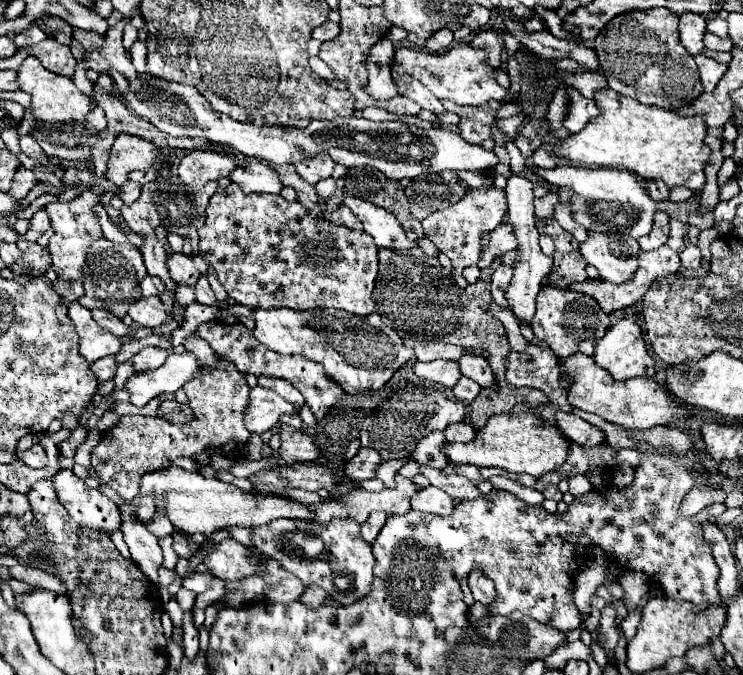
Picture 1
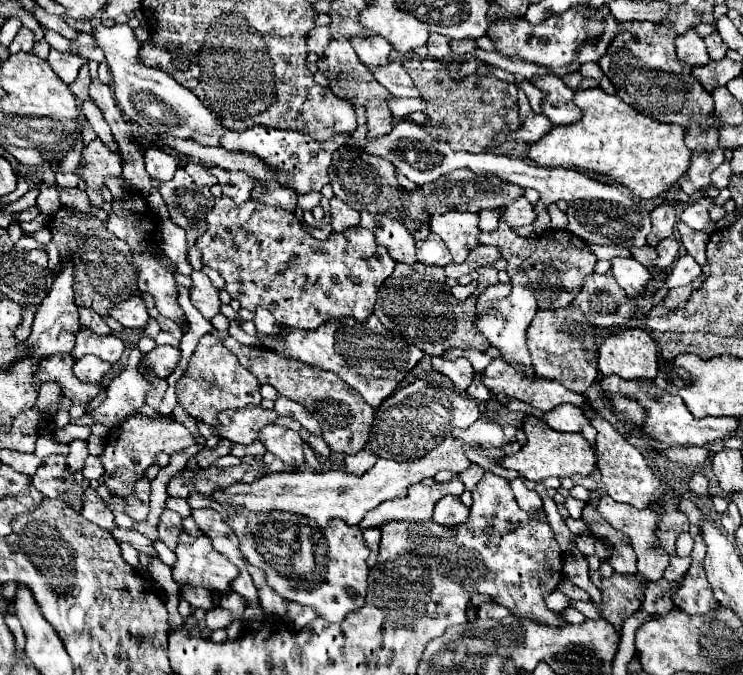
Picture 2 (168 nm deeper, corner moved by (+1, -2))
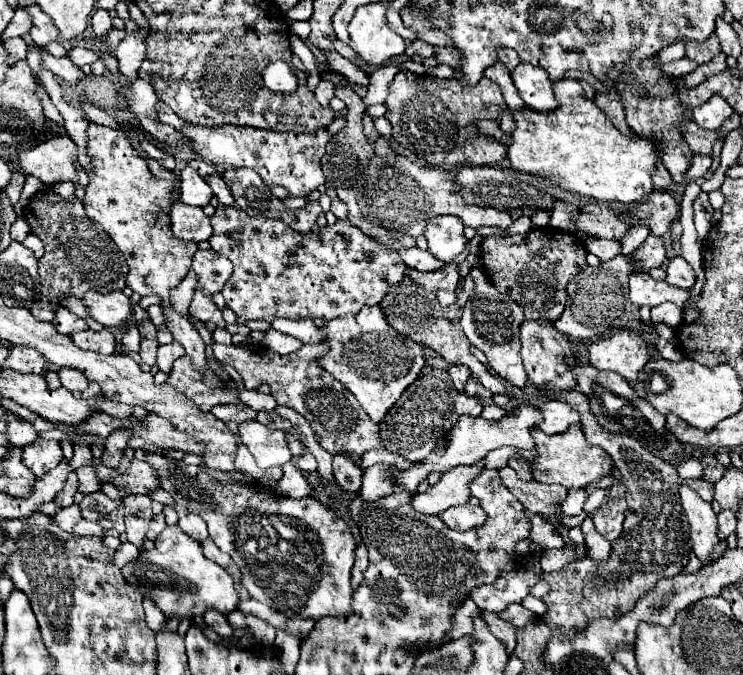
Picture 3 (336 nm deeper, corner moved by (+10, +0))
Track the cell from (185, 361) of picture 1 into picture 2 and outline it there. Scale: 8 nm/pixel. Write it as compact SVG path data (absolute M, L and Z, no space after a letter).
M135 345L130 352L127 369L119 373L113 379L113 383L109 383L107 399L91 411L95 421L113 429L125 417L133 415L139 407L145 405L145 393L153 389L153 383L149 383L145 375L139 373L138 363L131 361L131 359L142 359L143 355Z

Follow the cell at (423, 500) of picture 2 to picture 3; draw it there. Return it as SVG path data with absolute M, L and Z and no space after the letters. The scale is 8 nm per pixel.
M478 461L478 465L458 465L452 471L444 473L442 479L428 487L426 493L416 493L412 497L412 505L416 511L426 515L440 515L442 511L468 503L470 495L470 483L480 475L480 471L486 469L484 461Z

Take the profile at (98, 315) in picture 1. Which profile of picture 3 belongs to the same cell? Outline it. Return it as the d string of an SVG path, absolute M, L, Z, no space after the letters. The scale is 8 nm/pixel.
M60 307L56 311L56 317L54 317L52 323L54 323L56 331L62 331L62 335L72 335L76 331L86 331L88 329L84 319L80 319L78 315L70 313L66 307Z

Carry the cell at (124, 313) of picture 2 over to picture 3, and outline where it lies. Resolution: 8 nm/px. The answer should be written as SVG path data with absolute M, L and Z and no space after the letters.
M88 291L82 301L88 309L88 315L104 327L116 327L130 315L130 299L122 291L104 295L98 291Z

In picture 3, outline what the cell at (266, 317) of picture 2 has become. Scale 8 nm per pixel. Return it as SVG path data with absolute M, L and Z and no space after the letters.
M274 319L272 321L272 329L280 331L280 333L286 333L286 335L292 335L304 343L318 343L318 341L324 341L326 339L326 331L316 327L312 319Z

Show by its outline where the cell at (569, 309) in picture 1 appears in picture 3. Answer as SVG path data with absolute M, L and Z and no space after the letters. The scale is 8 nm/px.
M524 321L520 327L520 341L522 341L522 361L528 375L528 383L538 389L560 389L568 391L576 387L572 369L566 361L572 361L574 343L566 341L566 337L554 327L550 321Z

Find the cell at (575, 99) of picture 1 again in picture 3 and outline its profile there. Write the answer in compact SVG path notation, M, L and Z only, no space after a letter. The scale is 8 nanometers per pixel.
M520 63L514 69L512 79L522 101L528 107L536 111L554 111L558 107L552 93L552 81L546 71L542 71L542 67L534 67L532 63Z

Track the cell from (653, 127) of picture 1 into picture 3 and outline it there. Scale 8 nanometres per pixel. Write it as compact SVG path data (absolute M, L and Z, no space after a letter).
M560 79L554 83L554 97L558 99L558 107L554 111L542 113L526 107L526 111L510 111L516 129L506 135L500 129L500 117L476 121L476 129L484 137L494 137L506 145L506 157L514 171L526 173L548 187L558 187L568 193L576 193L582 197L592 197L596 201L620 201L620 203L638 203L646 195L652 193L652 173L656 171L658 151L654 141L632 135L622 135L612 121L584 95L584 89L578 81Z

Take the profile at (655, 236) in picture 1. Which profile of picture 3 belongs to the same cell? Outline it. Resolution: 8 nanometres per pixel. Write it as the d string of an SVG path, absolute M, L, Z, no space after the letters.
M654 191L654 195L650 193L638 205L640 207L634 205L629 209L630 215L644 221L648 225L650 233L654 233L658 237L666 235L672 221L678 217L678 205L676 205L674 197L670 197L666 191Z

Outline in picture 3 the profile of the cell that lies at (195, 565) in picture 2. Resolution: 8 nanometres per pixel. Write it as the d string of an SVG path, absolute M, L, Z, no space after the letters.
M172 525L172 527L166 527L160 537L154 541L154 549L150 551L142 551L138 555L138 559L134 559L132 563L124 565L122 567L122 575L126 579L126 583L130 587L138 587L138 589L150 589L150 599L156 603L156 607L168 617L176 617L178 621L182 619L188 619L188 621L194 621L194 617L202 617L208 609L216 609L224 615L232 613L236 607L238 607L238 595L236 595L236 589L234 589L234 581L232 577L220 567L216 565L214 561L206 559L204 553L202 553L202 547L198 541L190 539L186 533L182 533L182 529L178 525Z

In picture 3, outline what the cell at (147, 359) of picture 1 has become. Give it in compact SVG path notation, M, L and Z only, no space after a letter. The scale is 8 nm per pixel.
M170 343L170 345L160 345L158 347L158 357L156 357L156 365L162 369L162 371L166 371L166 373L170 373L170 369L172 369L172 363L178 359L178 357L182 357L184 355L184 347L180 345L180 343Z

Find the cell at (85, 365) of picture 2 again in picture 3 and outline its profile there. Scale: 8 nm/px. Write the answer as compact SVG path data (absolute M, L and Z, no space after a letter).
M60 369L58 377L62 381L62 387L66 387L68 391L84 391L88 387L88 379L76 371L76 369Z

